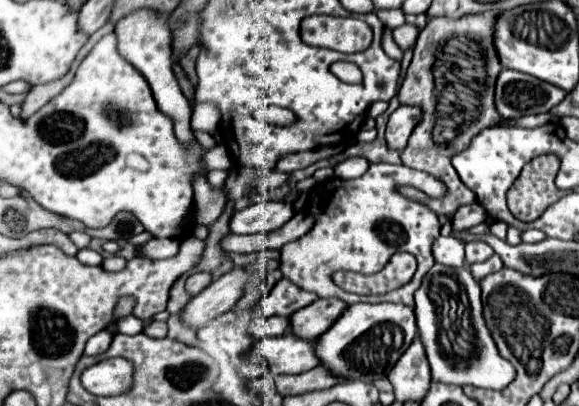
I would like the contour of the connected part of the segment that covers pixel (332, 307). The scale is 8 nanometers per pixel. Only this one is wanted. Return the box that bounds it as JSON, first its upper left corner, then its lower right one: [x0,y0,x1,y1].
[290,297,348,339]

